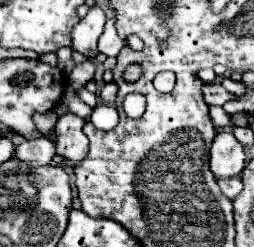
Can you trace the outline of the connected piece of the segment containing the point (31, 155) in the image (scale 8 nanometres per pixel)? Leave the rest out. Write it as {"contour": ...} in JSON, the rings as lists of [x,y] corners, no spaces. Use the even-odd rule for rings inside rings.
{"contour":[[[48,139],[22,141],[20,145],[16,145],[16,157],[20,159],[20,163],[24,163],[28,167],[48,165],[54,155],[56,155],[56,147]]]}

